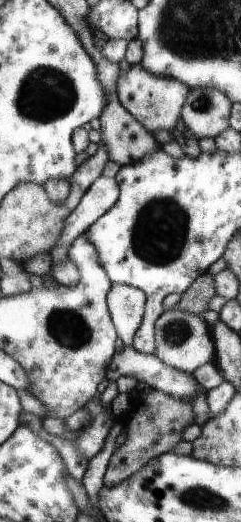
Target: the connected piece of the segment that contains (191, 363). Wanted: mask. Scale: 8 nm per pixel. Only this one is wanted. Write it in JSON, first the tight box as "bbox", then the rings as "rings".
{"bbox":[156,310,216,374],"rings":[[[167,310],[156,323],[156,341],[159,359],[178,370],[193,374],[206,363],[215,362],[216,343],[211,325],[203,315],[192,314],[183,310]]]}

